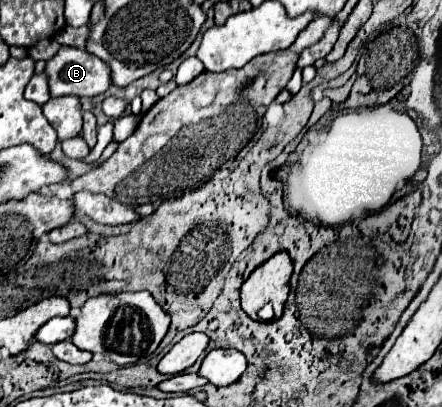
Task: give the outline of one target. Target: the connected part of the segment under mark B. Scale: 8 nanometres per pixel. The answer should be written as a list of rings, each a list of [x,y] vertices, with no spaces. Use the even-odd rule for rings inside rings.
[[[64,46],[48,60],[46,74],[50,78],[52,96],[98,96],[112,84],[108,64],[88,50]]]

